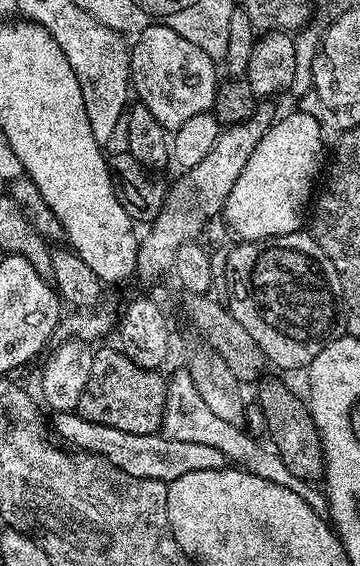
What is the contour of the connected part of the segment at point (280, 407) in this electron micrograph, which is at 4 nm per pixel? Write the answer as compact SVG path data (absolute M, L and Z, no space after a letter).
M280 380L259 381L260 408L268 419L268 432L272 435L271 447L280 456L280 468L288 471L296 480L319 481L324 474L324 451L320 441L318 426L314 426L314 418L308 412L308 405L303 399L296 397L292 388L287 388Z

